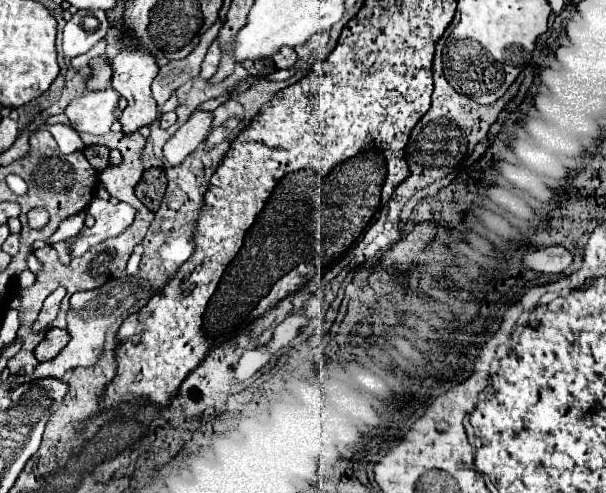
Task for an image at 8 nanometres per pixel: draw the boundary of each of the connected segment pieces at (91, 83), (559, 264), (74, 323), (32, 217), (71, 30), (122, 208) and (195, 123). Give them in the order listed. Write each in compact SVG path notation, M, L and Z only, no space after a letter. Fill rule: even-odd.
M93 59L91 65L91 77L87 81L87 87L93 87L93 89L107 89L111 85L111 67L107 61L99 61L99 59Z
M563 245L531 251L523 257L523 265L541 273L563 273L573 263L573 255Z
M121 275L119 279L113 279L93 291L83 291L83 293L73 293L71 297L71 309L67 311L67 331L71 335L71 341L65 345L65 349L51 361L39 363L37 369L33 371L31 379L39 377L63 377L69 367L91 367L99 355L103 353L103 343L105 343L105 333L109 327L121 317L125 311L129 311L137 301L149 299L153 295L151 281L145 281L145 277L131 277L131 275Z
M31 209L29 215L27 215L27 219L29 219L29 225L33 229L41 229L47 223L49 217L47 217L47 211L45 209Z
M77 11L63 29L63 53L65 53L65 57L73 59L73 57L83 55L89 49L93 49L105 37L107 27L109 27L109 23L107 23L107 17L103 11ZM85 15L93 15L99 21L99 27L95 31L87 31L83 27Z
M95 197L89 203L87 213L95 217L95 225L91 229L87 229L87 227L81 229L81 233L73 245L73 251L71 251L73 257L83 255L89 247L93 247L109 237L121 235L133 223L137 211L127 203L111 203L111 201Z
M195 111L189 121L179 127L179 131L165 143L163 147L163 159L169 165L179 165L189 153L193 153L207 137L211 129L213 115L205 111Z

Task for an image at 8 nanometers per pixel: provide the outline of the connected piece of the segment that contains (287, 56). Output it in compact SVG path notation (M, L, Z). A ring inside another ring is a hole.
M282 47L279 53L273 57L275 66L279 69L288 69L295 65L297 61L297 55L294 49L290 47Z

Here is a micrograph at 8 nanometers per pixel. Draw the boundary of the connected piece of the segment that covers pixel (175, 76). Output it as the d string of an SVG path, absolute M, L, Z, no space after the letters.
M217 21L199 41L199 45L193 49L191 55L187 55L181 61L171 61L169 65L159 69L159 75L153 79L151 91L153 91L153 99L155 103L163 103L169 99L169 95L173 91L177 91L183 83L195 79L199 75L201 69L201 61L209 49L209 45L213 43L213 39L217 37L219 29L223 27L223 21Z

